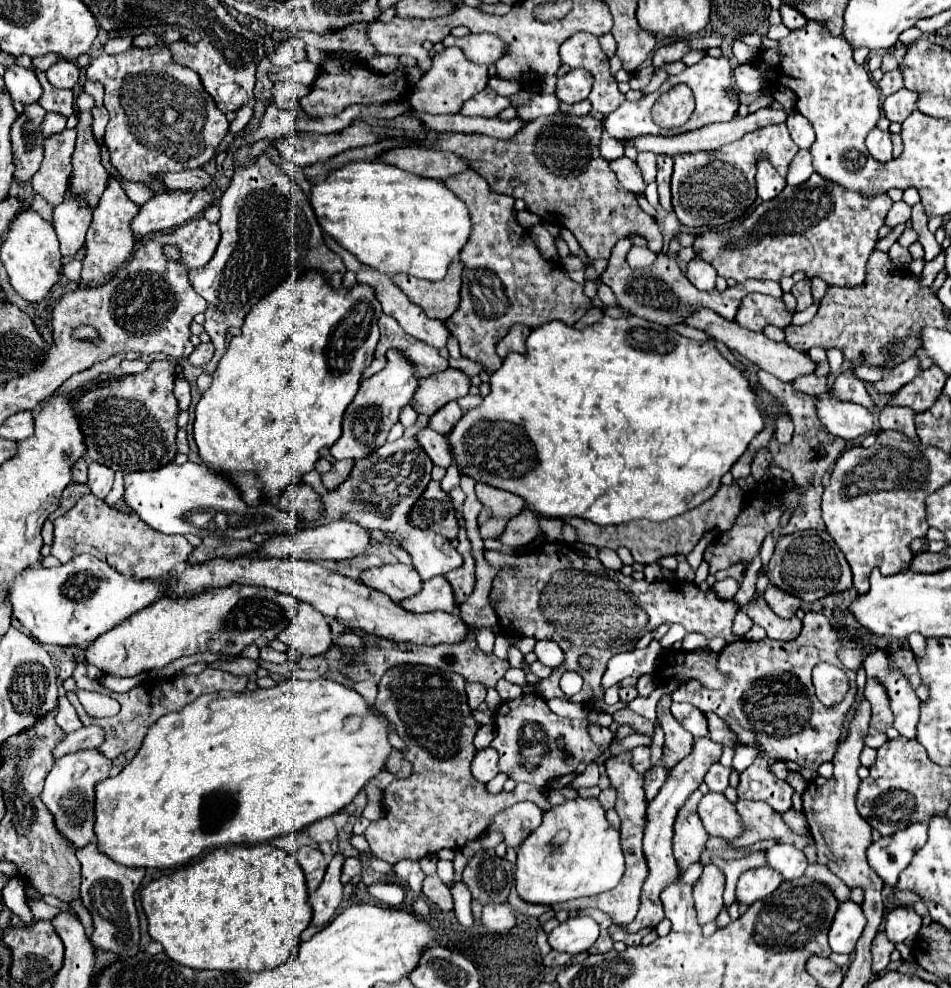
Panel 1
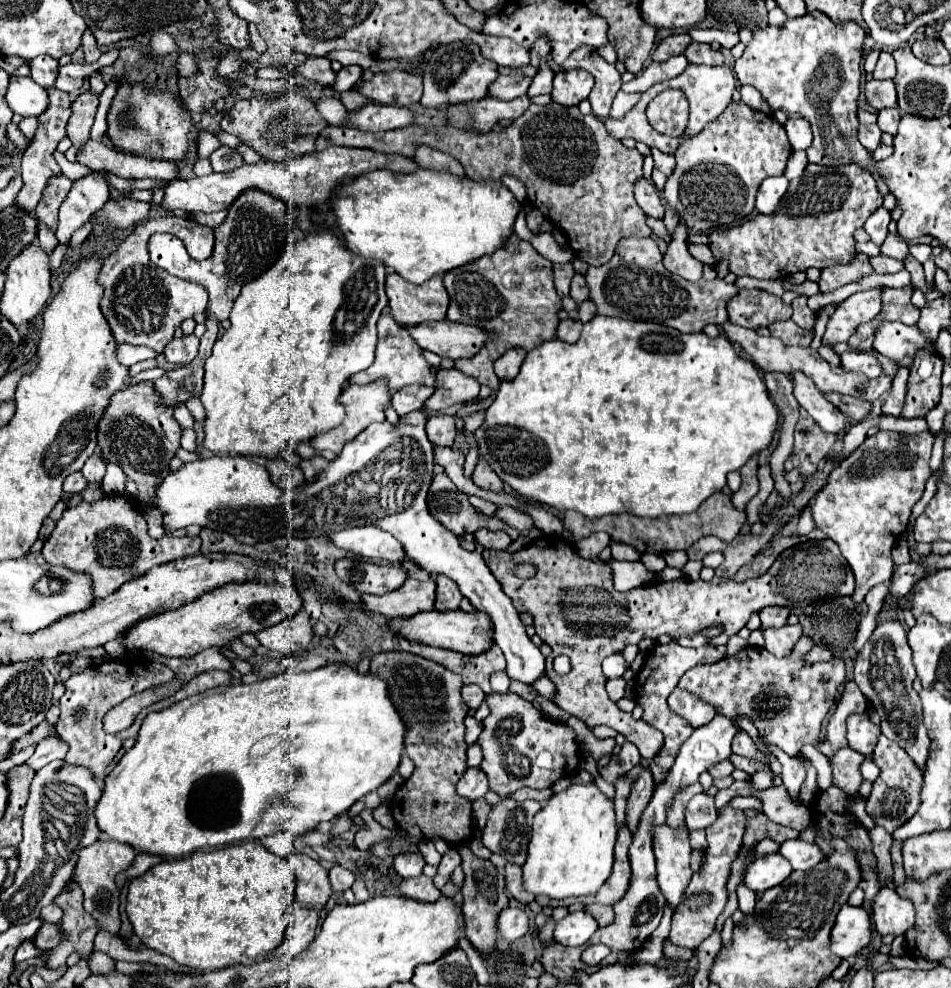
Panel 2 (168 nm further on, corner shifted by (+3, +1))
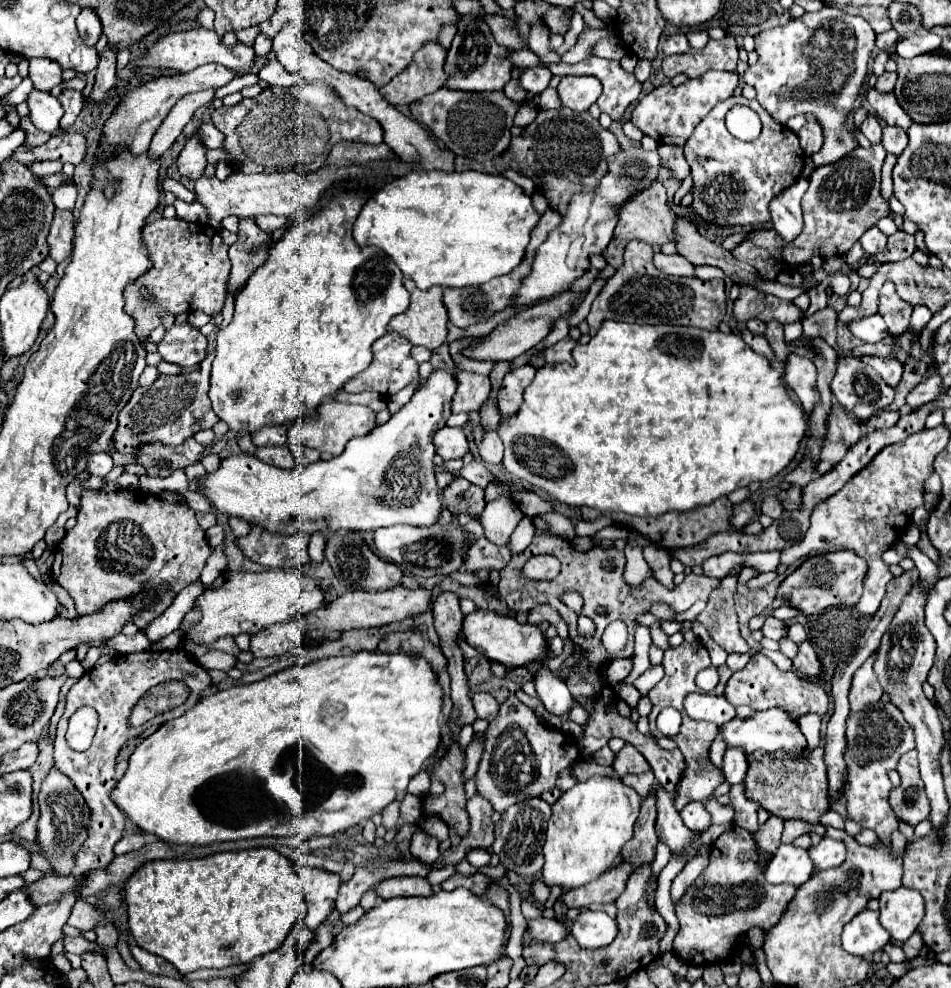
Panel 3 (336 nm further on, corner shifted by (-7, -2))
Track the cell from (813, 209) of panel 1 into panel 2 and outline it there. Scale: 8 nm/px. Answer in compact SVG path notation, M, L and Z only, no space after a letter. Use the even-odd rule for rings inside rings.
M810 163L804 169L804 175L790 181L790 189L786 197L782 197L782 205L774 215L766 217L758 213L754 219L744 221L734 229L714 231L710 235L710 251L716 257L716 263L730 263L730 273L754 279L784 279L796 271L806 271L808 267L824 269L832 265L850 265L856 259L856 239L854 231L866 223L874 209L882 207L882 193L876 187L876 179L860 169L858 165L846 167L822 167Z

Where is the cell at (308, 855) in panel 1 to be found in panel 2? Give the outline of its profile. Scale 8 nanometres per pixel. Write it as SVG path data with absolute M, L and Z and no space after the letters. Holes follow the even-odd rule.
M300 853L290 855L288 861L296 871L296 899L308 907L324 907L332 893L328 883L328 871L316 859Z

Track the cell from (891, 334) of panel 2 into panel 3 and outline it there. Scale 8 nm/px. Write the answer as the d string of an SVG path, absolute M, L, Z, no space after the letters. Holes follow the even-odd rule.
M874 314L874 316L866 316L866 318L860 318L860 320L850 320L846 324L846 328L860 340L864 342L870 342L870 344L876 344L880 340L884 340L888 336L888 330L884 326L884 320L880 314Z

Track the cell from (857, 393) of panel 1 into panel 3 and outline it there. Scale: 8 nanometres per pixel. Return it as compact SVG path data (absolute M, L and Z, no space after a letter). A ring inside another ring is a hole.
M862 356L864 364L872 366L892 388L898 386L902 378L902 364L896 358L880 358L880 356Z

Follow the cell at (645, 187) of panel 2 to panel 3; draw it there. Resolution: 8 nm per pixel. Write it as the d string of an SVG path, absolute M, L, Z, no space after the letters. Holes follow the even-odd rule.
M676 218L676 240L678 240L678 254L682 254L692 264L708 264L720 268L728 278L742 278L746 282L762 280L760 274L740 260L736 260L728 250L724 250L720 244L704 238L698 234L692 222L686 218Z

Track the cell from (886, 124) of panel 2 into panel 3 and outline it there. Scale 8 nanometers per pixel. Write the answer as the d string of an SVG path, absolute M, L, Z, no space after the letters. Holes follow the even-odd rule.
M884 126L882 146L884 146L884 150L886 150L888 154L900 156L902 150L908 146L908 136L906 136L906 132L902 132L902 130L896 128L896 126Z

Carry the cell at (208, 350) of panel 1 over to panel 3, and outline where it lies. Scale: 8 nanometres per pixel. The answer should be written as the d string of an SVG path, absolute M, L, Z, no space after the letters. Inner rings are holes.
M188 322L166 328L164 338L158 342L158 354L166 362L178 364L182 368L192 368L200 364L206 356L206 348L206 336Z

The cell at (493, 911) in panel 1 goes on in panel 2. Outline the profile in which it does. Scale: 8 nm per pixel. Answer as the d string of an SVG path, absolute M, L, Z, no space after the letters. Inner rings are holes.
M506 907L498 915L498 933L506 941L516 941L524 937L530 929L530 921L524 909L520 907Z

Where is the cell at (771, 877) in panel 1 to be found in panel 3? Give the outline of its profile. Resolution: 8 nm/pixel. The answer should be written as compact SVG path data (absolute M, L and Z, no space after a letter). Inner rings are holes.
M780 844L774 858L766 866L766 880L770 884L800 886L812 876L812 860L808 850L794 844Z

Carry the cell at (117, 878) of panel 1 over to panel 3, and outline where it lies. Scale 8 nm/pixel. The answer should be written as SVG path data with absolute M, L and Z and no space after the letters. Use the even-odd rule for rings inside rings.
M128 834L120 842L116 842L114 854L126 854L126 852L140 850L144 844L146 844L146 836L144 834Z

